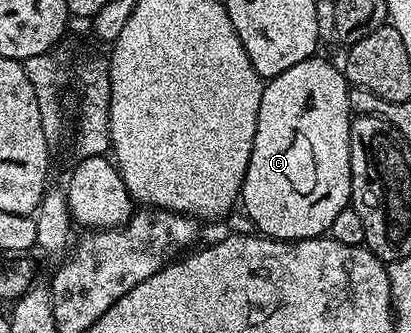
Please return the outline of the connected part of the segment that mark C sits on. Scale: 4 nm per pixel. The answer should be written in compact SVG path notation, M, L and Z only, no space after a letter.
M315 54L304 62L296 62L284 74L269 77L265 81L262 97L260 98L260 114L256 122L256 138L252 142L252 154L248 158L248 170L244 174L240 208L246 211L246 216L255 224L261 235L269 236L272 240L316 240L325 237L330 231L336 214L344 210L350 204L350 121L352 113L348 94L350 88L344 86L344 72L330 60L321 60L321 55Z

